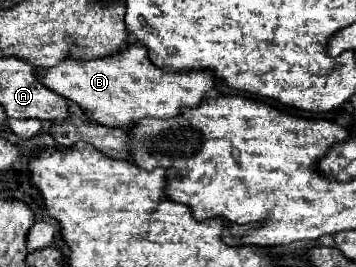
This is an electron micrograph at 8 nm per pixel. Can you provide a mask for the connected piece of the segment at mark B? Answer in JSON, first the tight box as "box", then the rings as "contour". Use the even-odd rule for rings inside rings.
{"box":[37,42,215,128],"contour":[[[131,42],[125,50],[97,60],[83,62],[65,58],[59,66],[37,68],[37,78],[41,78],[41,84],[49,86],[49,90],[79,104],[85,114],[91,114],[95,122],[115,128],[133,126],[135,120],[145,116],[173,118],[183,108],[199,106],[215,84],[215,78],[209,70],[165,72],[157,68],[151,64],[147,48],[139,42]]]}

